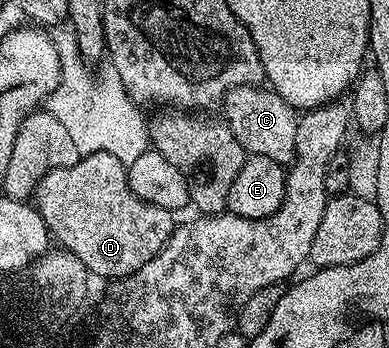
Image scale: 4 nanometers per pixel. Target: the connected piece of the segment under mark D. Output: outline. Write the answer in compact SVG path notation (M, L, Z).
M94 152L80 157L78 164L46 172L36 189L34 205L49 235L82 260L89 275L107 280L130 276L154 260L178 225L172 219L173 211L146 204L130 192L126 167L108 152Z

